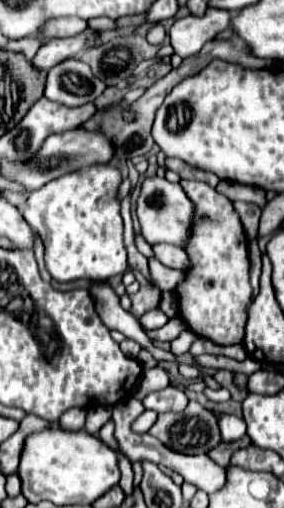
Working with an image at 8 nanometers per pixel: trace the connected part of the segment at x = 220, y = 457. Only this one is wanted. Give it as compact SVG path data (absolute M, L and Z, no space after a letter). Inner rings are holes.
M244 435L242 439L238 439L238 441L228 441L228 443L218 443L216 447L212 447L210 451L208 451L208 457L212 457L218 465L222 465L222 467L228 467L228 461L230 461L230 455L232 455L232 451L234 449L238 449L238 447L244 447L244 445L248 445L250 443L250 437L248 435Z

